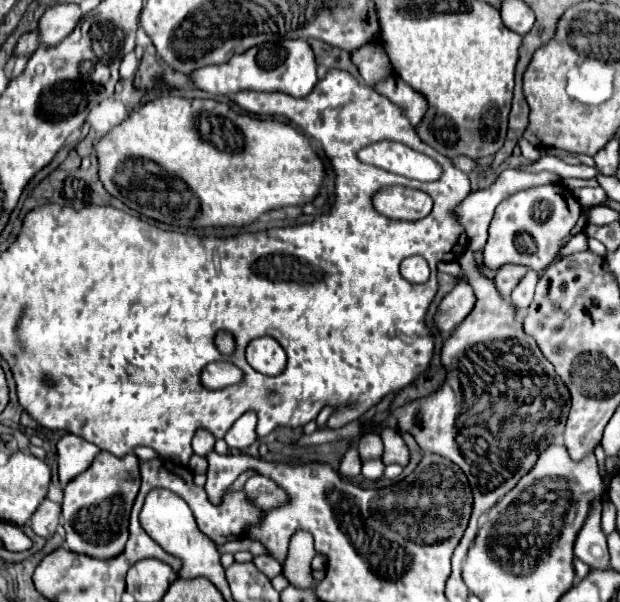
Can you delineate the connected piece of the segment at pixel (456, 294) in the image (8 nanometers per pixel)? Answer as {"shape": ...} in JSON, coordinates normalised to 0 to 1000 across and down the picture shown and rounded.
{"shape":[[[744,465],[710,502],[700,535],[710,551],[732,551],[735,542],[755,525],[755,518],[761,518],[761,512],[765,512],[765,485],[756,470]]]}

